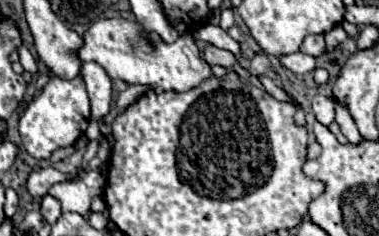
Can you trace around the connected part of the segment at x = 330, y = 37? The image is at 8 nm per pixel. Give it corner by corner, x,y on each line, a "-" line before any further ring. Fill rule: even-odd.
335,25
331,31
327,31
327,33
325,33
325,39
327,39
327,43
329,43
327,51
333,51
333,47
337,47
339,43
343,43
343,41
347,39
347,33
343,31
343,27
341,27
341,25

